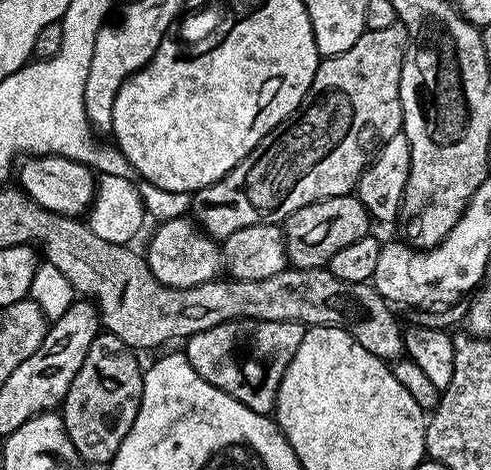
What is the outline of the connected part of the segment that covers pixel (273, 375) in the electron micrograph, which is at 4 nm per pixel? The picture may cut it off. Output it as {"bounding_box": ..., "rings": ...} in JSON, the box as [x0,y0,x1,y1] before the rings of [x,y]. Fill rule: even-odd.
{"bounding_box":[185,319,308,414],"rings":[[[237,319],[217,323],[209,331],[186,338],[185,359],[213,387],[233,395],[237,403],[245,403],[258,413],[270,414],[275,408],[281,379],[301,347],[301,339],[308,326],[299,321],[266,321],[265,319]]]}

